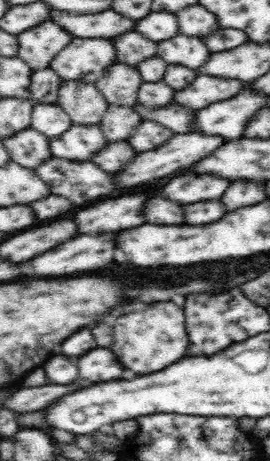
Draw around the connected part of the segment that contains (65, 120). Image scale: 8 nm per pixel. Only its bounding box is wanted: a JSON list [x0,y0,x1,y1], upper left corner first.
[31,104,72,137]

